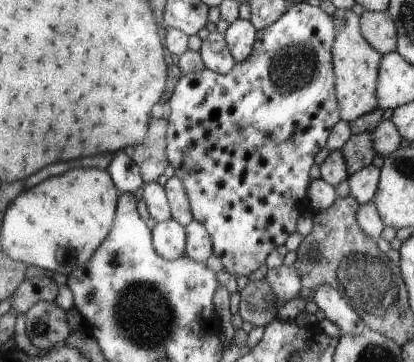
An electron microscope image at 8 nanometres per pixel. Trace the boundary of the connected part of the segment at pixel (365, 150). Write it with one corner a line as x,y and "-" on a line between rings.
371,133
352,134
341,149
347,165
348,175
359,172
372,164
377,151
374,149

